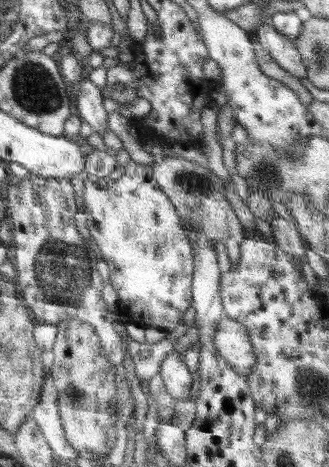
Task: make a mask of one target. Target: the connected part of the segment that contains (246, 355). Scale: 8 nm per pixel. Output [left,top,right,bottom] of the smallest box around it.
[214,316,255,376]

